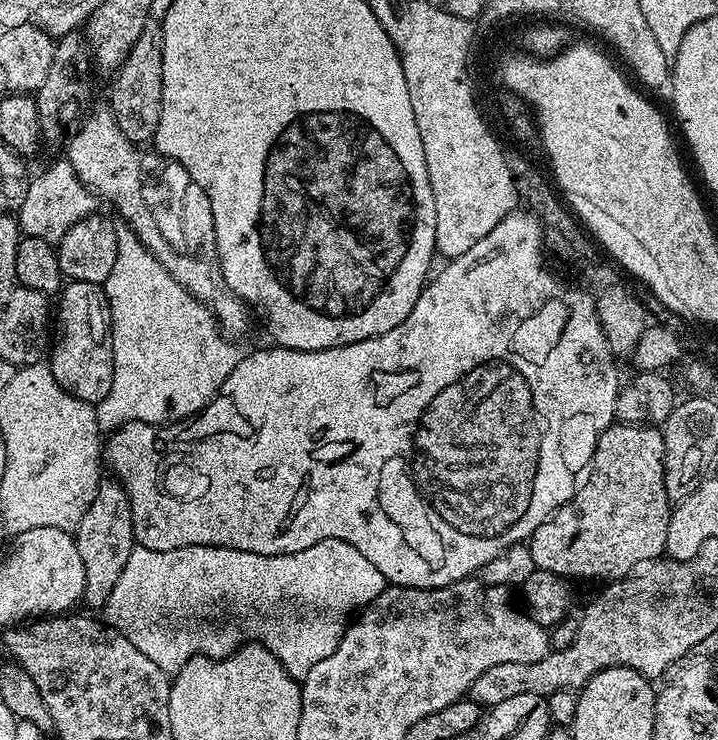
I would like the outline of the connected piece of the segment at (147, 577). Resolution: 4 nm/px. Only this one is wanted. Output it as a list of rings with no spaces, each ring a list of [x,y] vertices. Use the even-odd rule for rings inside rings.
[[[323,540],[314,546],[306,546],[306,550],[277,556],[250,554],[242,550],[215,548],[214,546],[182,546],[178,550],[154,550],[153,552],[136,546],[133,547],[130,558],[126,558],[126,567],[123,568],[118,582],[114,582],[114,590],[110,590],[110,598],[103,604],[102,612],[104,612],[103,619],[106,623],[119,630],[130,641],[130,646],[142,650],[142,654],[146,654],[146,658],[150,658],[150,662],[154,662],[154,666],[158,666],[169,674],[180,672],[182,666],[186,666],[186,662],[190,662],[196,656],[223,660],[224,657],[235,652],[241,644],[255,642],[269,648],[274,654],[274,658],[278,658],[278,662],[282,662],[284,669],[294,679],[303,681],[304,676],[310,674],[310,669],[317,662],[322,662],[322,658],[330,658],[330,654],[334,654],[334,650],[338,650],[338,642],[343,638],[344,631],[349,625],[347,619],[340,619],[348,615],[351,617],[357,610],[367,608],[375,596],[384,592],[385,587],[384,575],[378,570],[374,570],[374,566],[370,566],[370,562],[366,562],[366,558],[362,558],[362,554],[358,554],[358,550],[354,550],[354,546],[350,546],[344,540]]]

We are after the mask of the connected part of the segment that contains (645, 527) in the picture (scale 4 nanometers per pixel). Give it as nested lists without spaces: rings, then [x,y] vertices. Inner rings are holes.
[[[614,422],[598,438],[596,449],[592,455],[592,463],[587,469],[586,477],[588,481],[581,483],[576,489],[576,493],[554,513],[549,520],[542,522],[538,530],[527,541],[526,546],[530,550],[532,560],[536,563],[537,569],[549,571],[558,577],[563,577],[568,582],[574,580],[604,580],[611,582],[621,580],[624,576],[629,576],[639,564],[647,560],[658,560],[665,555],[666,530],[670,530],[670,518],[672,517],[673,501],[669,500],[666,494],[666,482],[664,481],[664,434],[659,427],[646,424],[623,424]]]

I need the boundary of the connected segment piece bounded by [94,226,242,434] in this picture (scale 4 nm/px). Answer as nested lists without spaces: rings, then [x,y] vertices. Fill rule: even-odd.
[[[127,226],[117,227],[118,255],[110,278],[102,285],[108,299],[112,319],[112,365],[114,378],[110,382],[110,394],[94,407],[101,433],[111,434],[123,424],[137,420],[146,424],[167,426],[187,420],[206,407],[222,382],[230,378],[234,366],[238,366],[242,349],[220,331],[211,308],[194,299],[176,279],[169,274],[152,252]]]

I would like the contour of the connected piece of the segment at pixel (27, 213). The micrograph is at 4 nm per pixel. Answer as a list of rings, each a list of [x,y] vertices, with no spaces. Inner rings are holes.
[[[60,158],[49,166],[45,172],[40,172],[31,177],[28,181],[26,198],[18,210],[20,230],[24,236],[42,238],[53,246],[59,244],[62,234],[74,226],[82,218],[93,215],[97,211],[97,197],[92,189],[87,188],[74,174],[70,162],[66,158]]]

